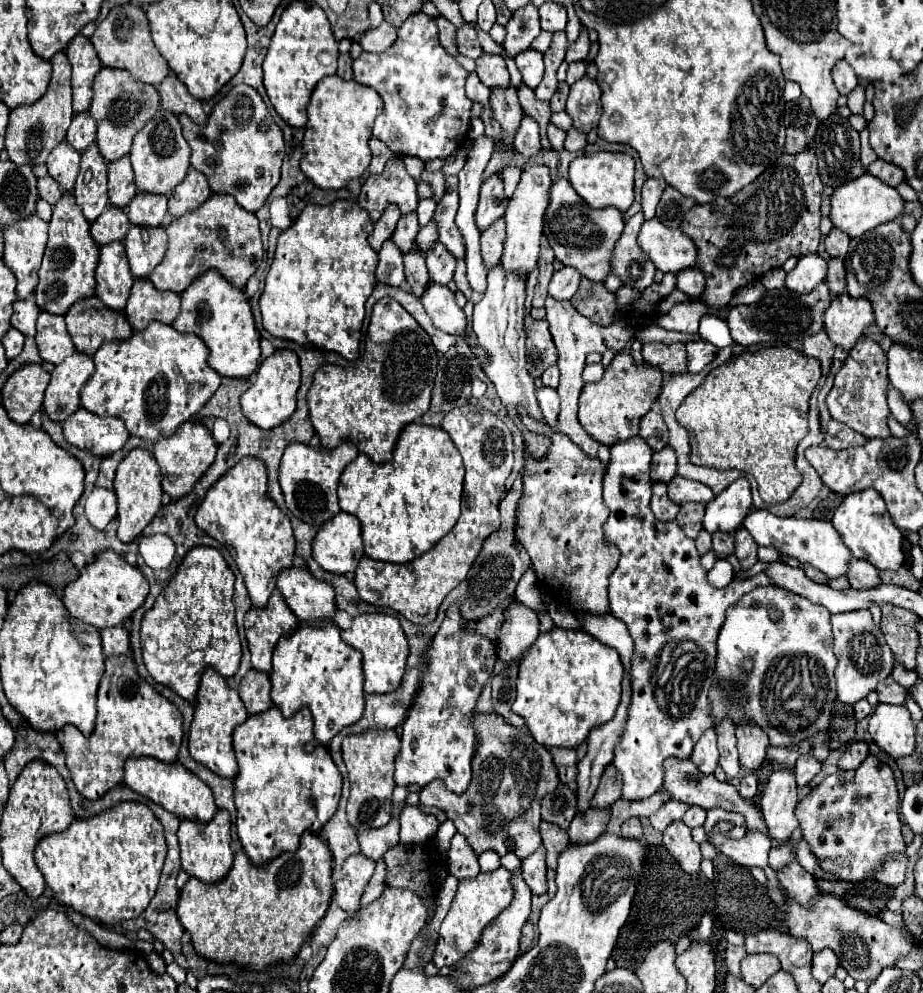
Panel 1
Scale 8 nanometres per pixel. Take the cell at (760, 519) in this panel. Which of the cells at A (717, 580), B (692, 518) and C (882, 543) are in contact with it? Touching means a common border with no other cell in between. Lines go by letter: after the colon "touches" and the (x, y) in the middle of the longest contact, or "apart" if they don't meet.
A: apart
B: apart
C: touches (842, 539)

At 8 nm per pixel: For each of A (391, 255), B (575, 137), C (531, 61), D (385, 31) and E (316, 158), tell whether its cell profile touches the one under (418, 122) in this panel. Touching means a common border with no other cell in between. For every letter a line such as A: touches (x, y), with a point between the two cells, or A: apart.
A: apart
B: apart
C: apart
D: touches (386, 47)
E: touches (378, 96)

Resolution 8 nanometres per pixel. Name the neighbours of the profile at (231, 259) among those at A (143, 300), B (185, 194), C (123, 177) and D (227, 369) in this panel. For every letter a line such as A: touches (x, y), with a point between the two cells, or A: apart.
A: touches (161, 290)
B: touches (191, 210)
C: apart
D: touches (220, 276)

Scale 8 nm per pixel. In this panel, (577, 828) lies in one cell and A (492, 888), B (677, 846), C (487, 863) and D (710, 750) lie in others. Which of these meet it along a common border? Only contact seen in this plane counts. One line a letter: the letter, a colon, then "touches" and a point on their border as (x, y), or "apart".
A: apart
B: apart
C: apart
D: apart

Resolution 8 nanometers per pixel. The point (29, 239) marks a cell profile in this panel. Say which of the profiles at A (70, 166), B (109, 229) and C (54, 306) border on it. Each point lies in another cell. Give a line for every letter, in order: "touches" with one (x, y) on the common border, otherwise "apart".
A: apart
B: apart
C: touches (42, 258)

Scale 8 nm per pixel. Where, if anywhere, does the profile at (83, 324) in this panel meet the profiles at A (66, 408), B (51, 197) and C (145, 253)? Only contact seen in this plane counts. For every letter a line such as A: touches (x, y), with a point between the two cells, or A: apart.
A: touches (84, 353)
B: apart
C: apart

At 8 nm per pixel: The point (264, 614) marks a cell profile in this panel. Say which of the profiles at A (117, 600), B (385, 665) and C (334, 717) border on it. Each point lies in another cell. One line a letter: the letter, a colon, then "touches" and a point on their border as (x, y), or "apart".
A: apart
B: apart
C: touches (276, 647)

